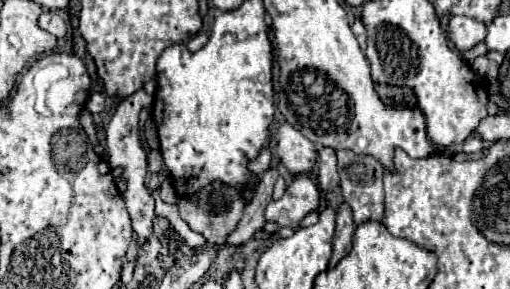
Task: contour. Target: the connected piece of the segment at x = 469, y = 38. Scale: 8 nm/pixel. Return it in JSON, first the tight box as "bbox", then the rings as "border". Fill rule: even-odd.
{"bbox":[449,16,487,52],"border":[[[451,16],[449,20],[449,38],[459,52],[465,52],[475,44],[483,42],[485,34],[487,26],[469,16]]]}

